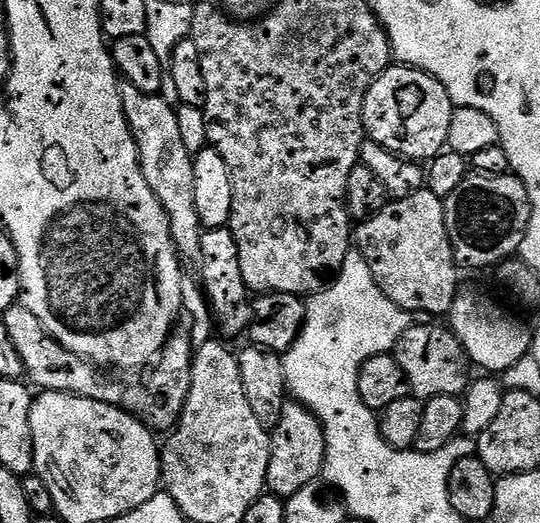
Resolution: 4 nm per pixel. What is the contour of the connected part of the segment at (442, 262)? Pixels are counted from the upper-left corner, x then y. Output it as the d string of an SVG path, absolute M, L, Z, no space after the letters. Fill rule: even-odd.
M428 190L402 200L390 199L379 214L360 221L355 228L355 248L371 266L371 278L395 306L403 311L425 311L430 318L449 313L459 291L459 265L447 234L444 199Z

